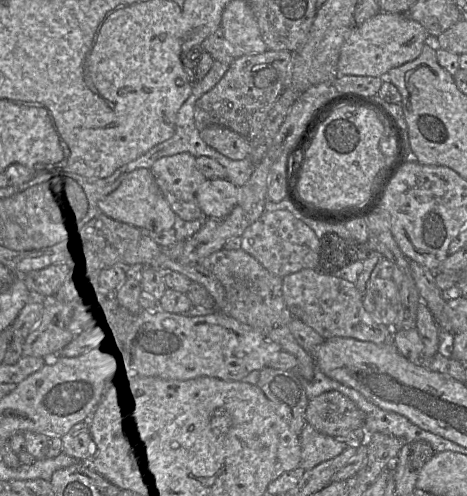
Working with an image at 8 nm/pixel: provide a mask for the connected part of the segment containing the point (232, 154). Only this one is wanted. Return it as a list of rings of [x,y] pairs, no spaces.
[[[221,125],[204,128],[200,137],[208,146],[232,160],[243,160],[251,151],[250,140]]]

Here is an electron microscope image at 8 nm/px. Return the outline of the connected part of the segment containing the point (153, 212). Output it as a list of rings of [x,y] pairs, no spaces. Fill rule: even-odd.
[[[140,168],[128,173],[119,187],[103,197],[98,206],[108,217],[141,230],[161,232],[174,227],[176,214],[166,201],[149,169]]]

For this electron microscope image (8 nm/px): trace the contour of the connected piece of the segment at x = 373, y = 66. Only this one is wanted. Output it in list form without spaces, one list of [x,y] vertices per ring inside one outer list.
[[[378,12],[345,39],[337,64],[338,78],[345,75],[384,77],[389,70],[415,60],[421,53],[429,33],[405,13]]]

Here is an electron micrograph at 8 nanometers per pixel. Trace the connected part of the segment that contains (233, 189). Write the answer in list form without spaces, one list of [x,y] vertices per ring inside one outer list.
[[[207,179],[197,192],[197,201],[207,218],[228,215],[239,200],[239,187],[225,179]]]

